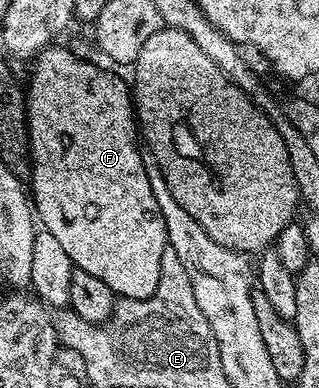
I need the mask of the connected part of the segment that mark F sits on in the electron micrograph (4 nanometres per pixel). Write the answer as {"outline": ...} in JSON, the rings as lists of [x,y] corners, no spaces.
{"outline":[[[50,45],[40,52],[32,60],[31,66],[33,66],[33,72],[29,75],[29,87],[27,83],[27,94],[25,96],[25,117],[29,120],[29,159],[31,160],[31,180],[33,179],[33,191],[31,187],[31,206],[35,212],[36,218],[39,220],[40,226],[44,230],[49,231],[52,236],[56,238],[63,245],[64,252],[70,257],[74,268],[79,271],[86,271],[91,273],[91,277],[99,277],[102,281],[112,289],[114,296],[122,299],[150,299],[154,293],[157,292],[157,286],[159,285],[159,269],[161,268],[161,262],[163,261],[163,253],[167,246],[167,240],[165,238],[165,218],[163,213],[159,213],[159,201],[155,201],[155,193],[151,193],[151,181],[147,181],[147,169],[143,165],[141,160],[143,151],[139,146],[139,124],[137,116],[135,114],[135,108],[133,106],[133,97],[131,94],[131,87],[128,82],[125,83],[117,75],[112,75],[109,71],[100,71],[93,63],[88,63],[85,59],[79,59],[77,56],[72,55],[71,52],[67,51],[60,45]]]}

